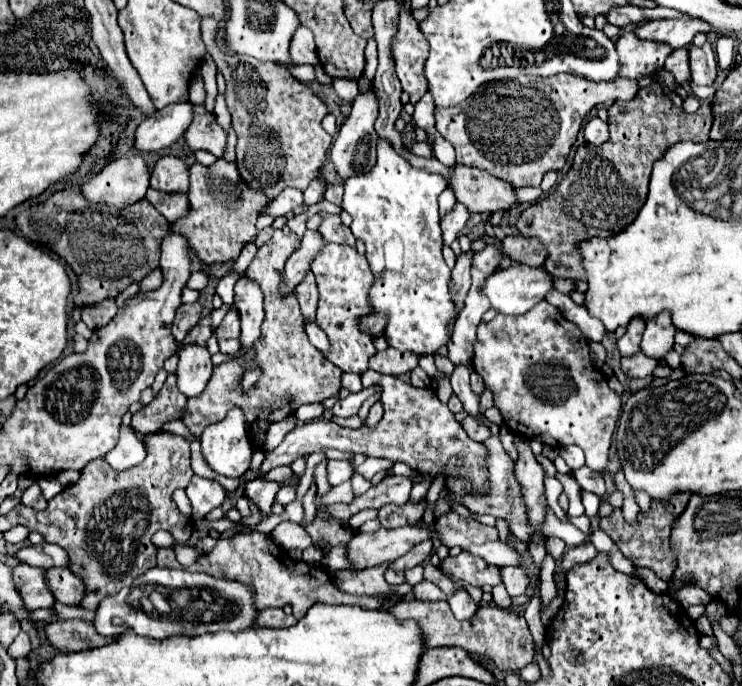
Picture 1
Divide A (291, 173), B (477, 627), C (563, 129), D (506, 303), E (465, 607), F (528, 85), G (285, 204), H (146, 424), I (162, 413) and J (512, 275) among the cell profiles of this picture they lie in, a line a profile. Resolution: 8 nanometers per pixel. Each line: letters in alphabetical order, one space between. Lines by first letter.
A
B
C F
D J
E
G
H I

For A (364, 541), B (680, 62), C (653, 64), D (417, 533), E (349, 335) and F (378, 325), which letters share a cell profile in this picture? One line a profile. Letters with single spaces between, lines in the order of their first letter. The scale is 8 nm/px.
A D
B
C
E
F

